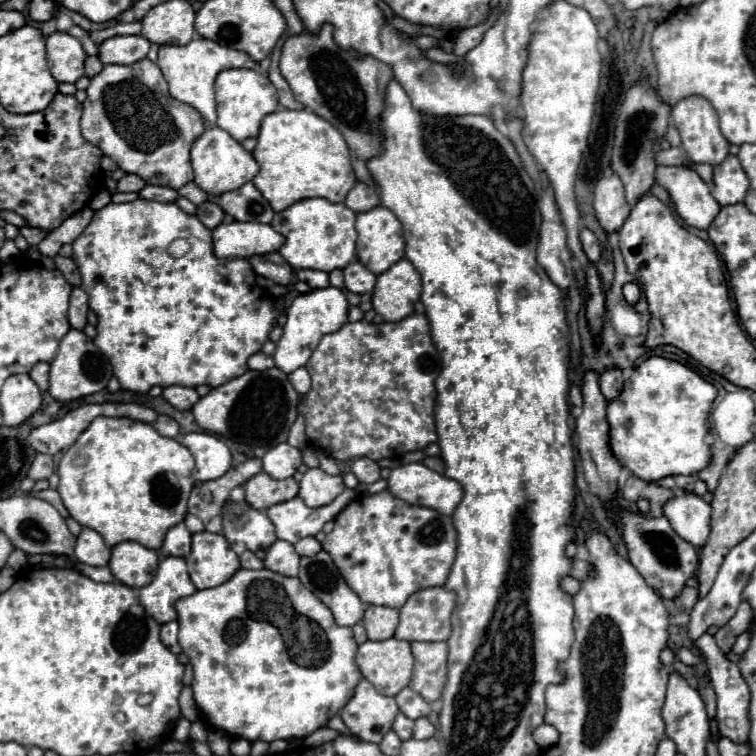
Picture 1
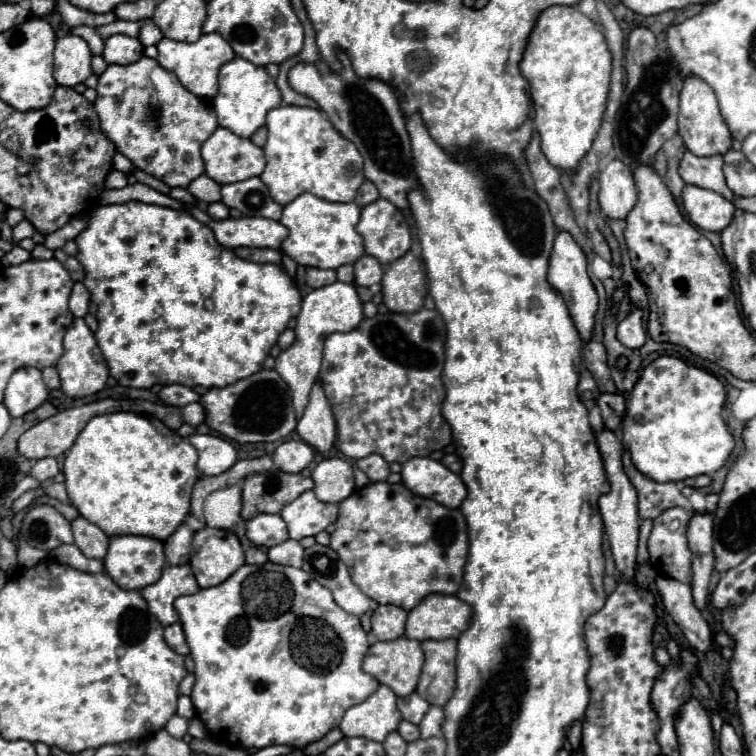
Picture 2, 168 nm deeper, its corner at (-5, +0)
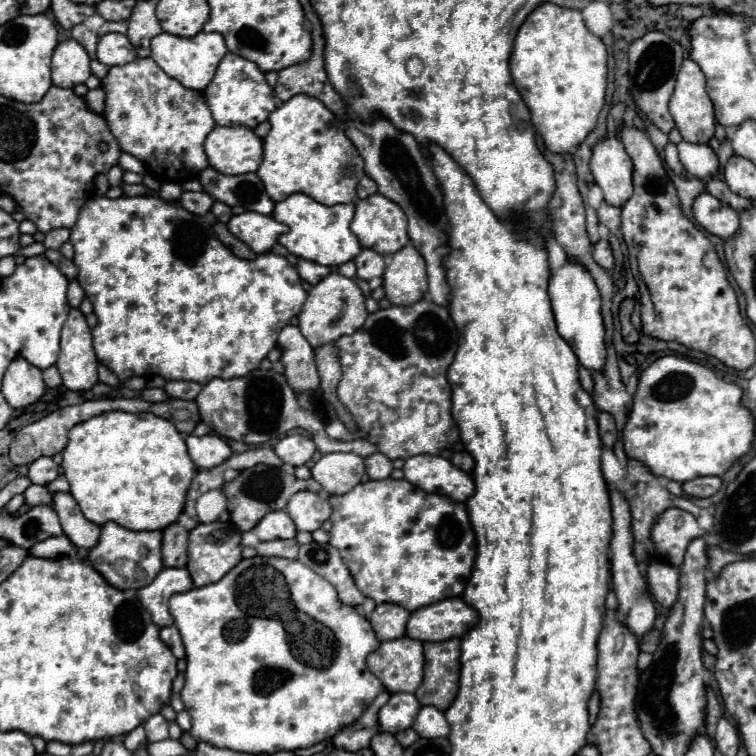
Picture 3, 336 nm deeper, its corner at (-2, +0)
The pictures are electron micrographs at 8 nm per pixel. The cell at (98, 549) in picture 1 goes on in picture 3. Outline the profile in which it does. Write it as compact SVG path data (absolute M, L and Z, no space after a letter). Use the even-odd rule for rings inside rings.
M62 492L54 494L52 508L56 510L56 514L60 518L64 534L70 538L70 542L76 548L92 550L98 544L100 526L84 518L84 514L80 512L76 500L70 494L62 494Z

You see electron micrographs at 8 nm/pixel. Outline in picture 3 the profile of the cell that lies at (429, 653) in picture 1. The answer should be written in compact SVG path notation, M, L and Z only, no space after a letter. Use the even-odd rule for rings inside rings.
M460 638L424 642L424 658L424 682L414 694L422 706L430 704L444 712L458 692Z

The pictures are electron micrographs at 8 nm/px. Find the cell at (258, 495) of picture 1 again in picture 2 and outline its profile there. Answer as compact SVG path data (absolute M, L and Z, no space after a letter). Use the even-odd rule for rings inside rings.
M269 470L265 474L253 474L247 476L243 482L243 508L241 508L241 518L251 520L253 516L265 512L265 514L277 514L285 504L301 496L305 490L311 490L315 484L311 478L305 478L301 474L287 474L281 470Z

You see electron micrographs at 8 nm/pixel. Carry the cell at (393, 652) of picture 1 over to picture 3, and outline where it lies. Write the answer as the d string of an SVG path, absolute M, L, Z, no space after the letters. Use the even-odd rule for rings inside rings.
M408 636L382 642L366 664L388 692L416 692L424 672L422 642Z

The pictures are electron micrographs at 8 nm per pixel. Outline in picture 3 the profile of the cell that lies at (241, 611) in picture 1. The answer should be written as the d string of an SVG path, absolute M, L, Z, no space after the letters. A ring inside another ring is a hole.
M262 556L242 560L240 564L236 564L236 568L232 568L216 584L202 586L202 588L192 588L184 594L174 594L168 602L168 608L170 608L170 614L174 616L174 624L180 628L180 636L182 636L184 648L186 648L188 668L186 668L186 684L182 688L180 698L182 698L188 714L192 716L190 734L196 740L208 742L208 744L218 746L218 748L230 748L230 750L248 752L248 754L274 754L278 750L308 748L308 746L314 746L318 742L330 740L342 726L352 724L362 714L362 710L382 690L382 682L366 668L366 656L380 646L376 634L372 632L370 622L366 618L362 618L356 612L356 608L342 604L336 598L334 586L328 584L328 580L324 580L316 572L312 572L308 566L300 564L298 560L262 558Z

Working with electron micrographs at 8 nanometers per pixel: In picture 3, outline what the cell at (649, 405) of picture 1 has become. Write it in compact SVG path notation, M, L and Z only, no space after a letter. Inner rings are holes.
M662 356L640 374L634 404L622 432L624 450L630 458L648 466L654 476L676 480L680 484L698 476L722 476L752 448L754 440L754 418L744 406L740 406L740 398L742 390L714 370L686 358Z

